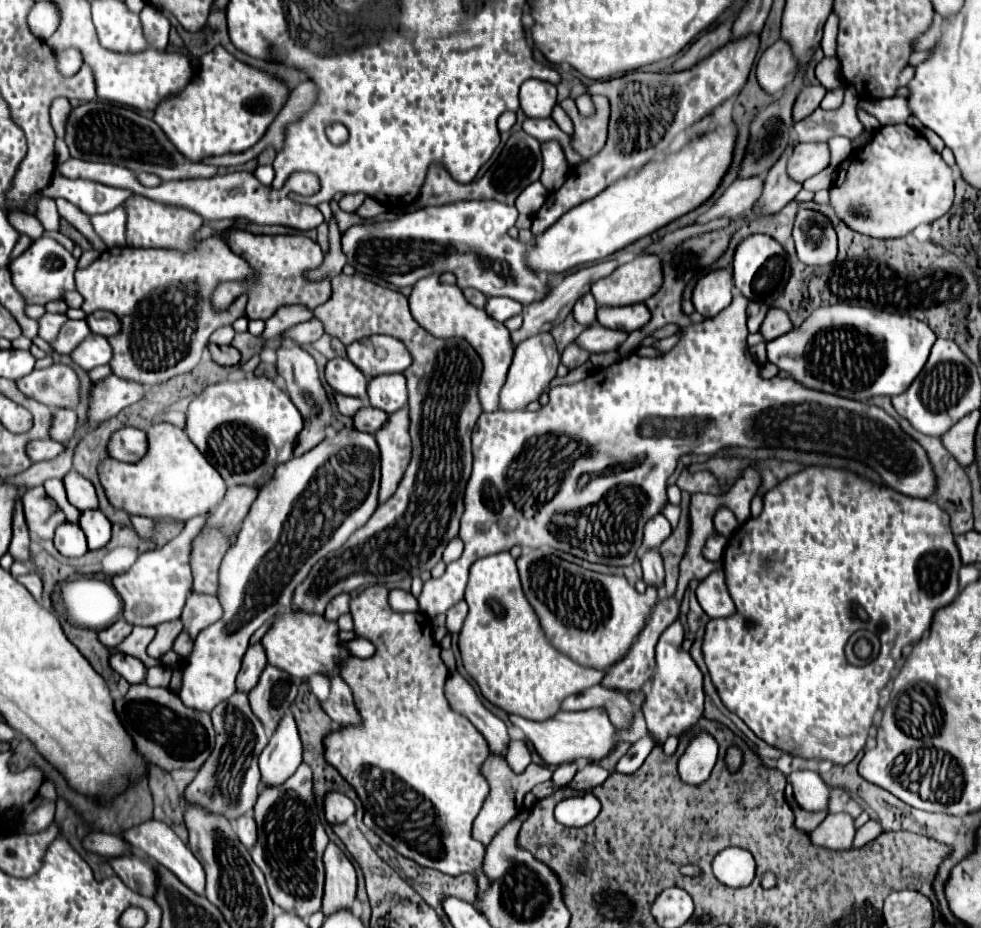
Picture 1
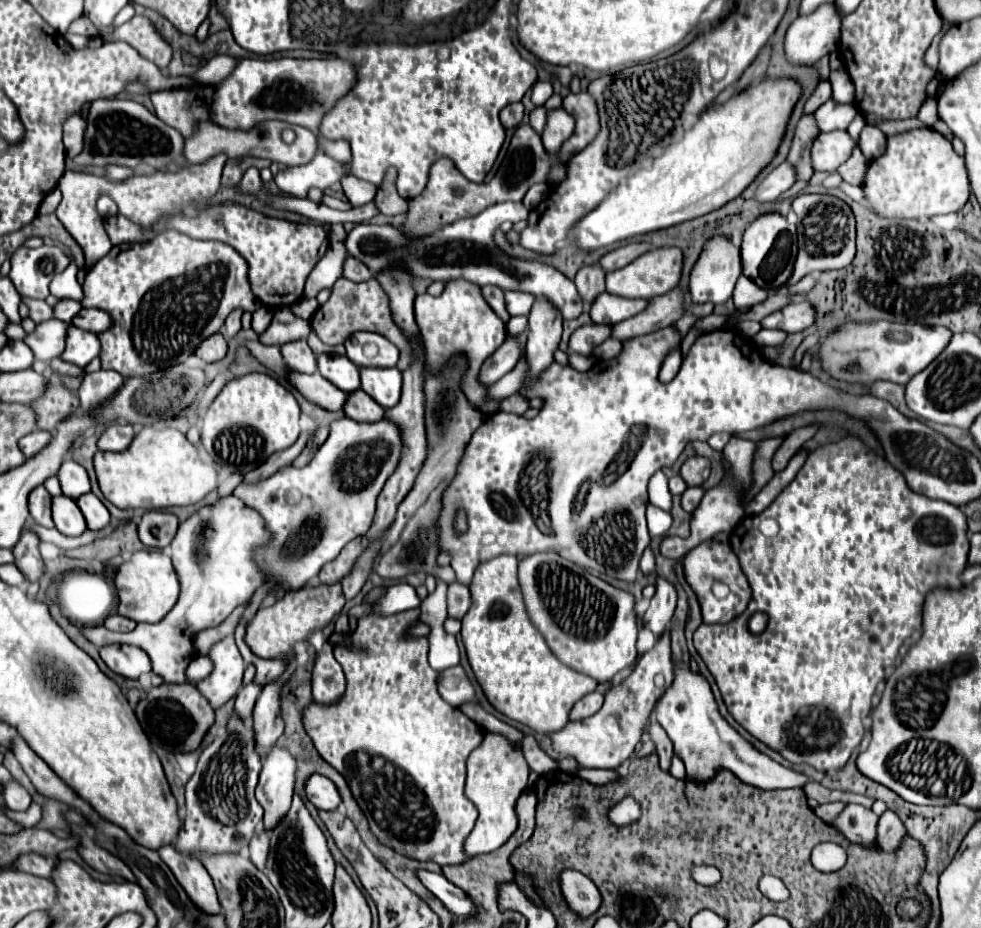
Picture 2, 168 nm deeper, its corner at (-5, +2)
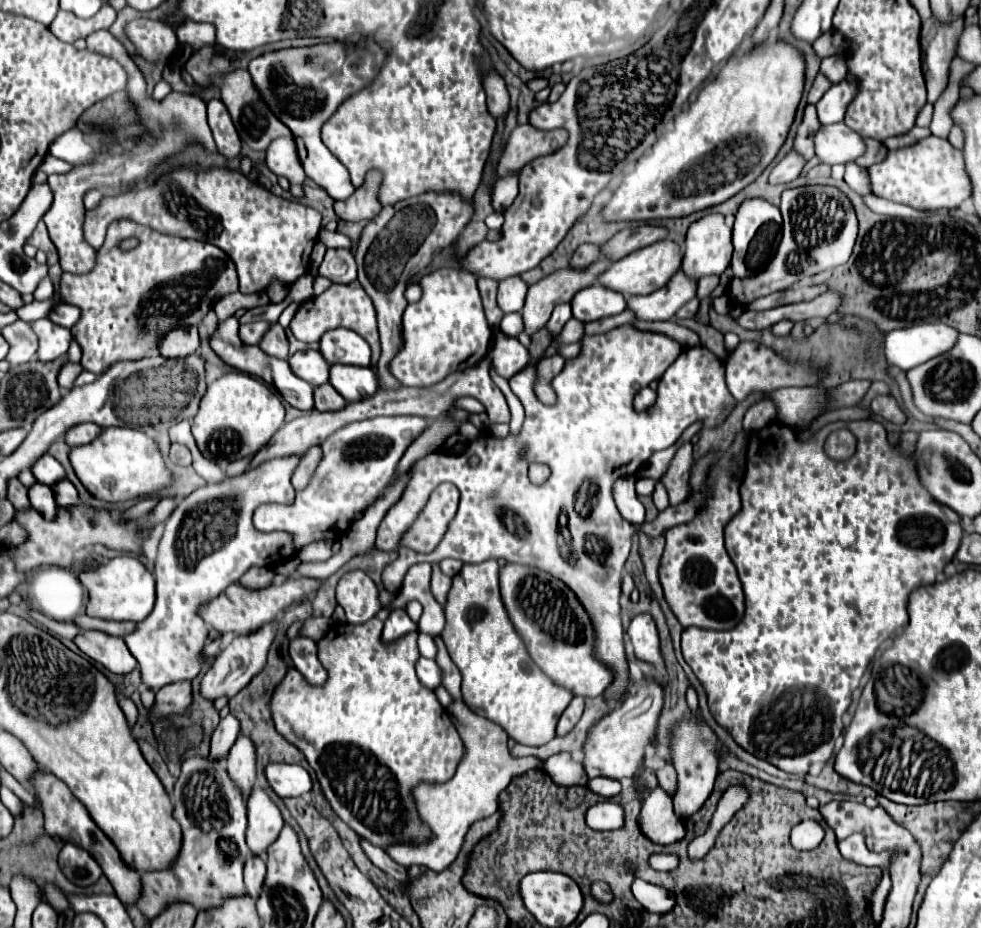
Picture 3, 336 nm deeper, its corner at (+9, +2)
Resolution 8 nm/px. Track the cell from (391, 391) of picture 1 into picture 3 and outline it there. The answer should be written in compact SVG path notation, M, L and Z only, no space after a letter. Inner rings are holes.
M333 364L329 368L329 384L347 402L369 398L379 388L373 370L363 368L363 366L335 366Z

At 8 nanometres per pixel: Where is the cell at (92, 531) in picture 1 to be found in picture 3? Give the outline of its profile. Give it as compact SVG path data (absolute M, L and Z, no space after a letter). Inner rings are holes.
M61 478L59 482L55 482L51 486L51 490L53 490L55 502L59 506L73 506L77 502L77 490L75 490L75 486L67 478Z

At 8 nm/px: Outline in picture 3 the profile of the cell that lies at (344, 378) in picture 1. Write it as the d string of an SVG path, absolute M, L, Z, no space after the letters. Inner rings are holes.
M319 350L295 352L293 356L289 356L287 362L289 362L293 374L303 378L311 386L321 386L321 384L329 382L329 364L325 362L325 358L321 356Z

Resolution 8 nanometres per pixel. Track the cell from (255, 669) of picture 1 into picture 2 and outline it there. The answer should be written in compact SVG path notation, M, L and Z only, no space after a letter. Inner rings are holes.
M255 680L249 682L249 684L245 684L245 686L241 688L241 692L237 694L237 698L235 698L235 712L237 712L239 716L243 716L243 718L249 718L251 712L253 712L257 694L259 694L261 690L263 690L263 686L257 684Z

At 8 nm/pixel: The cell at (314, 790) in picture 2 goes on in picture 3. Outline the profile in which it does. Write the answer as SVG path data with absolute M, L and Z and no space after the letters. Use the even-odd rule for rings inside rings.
M267 764L265 778L281 798L295 798L311 790L311 778L305 768L295 764Z

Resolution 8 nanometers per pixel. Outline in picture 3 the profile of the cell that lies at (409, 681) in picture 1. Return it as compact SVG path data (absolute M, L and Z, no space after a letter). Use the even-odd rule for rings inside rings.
M371 618L365 624L333 624L327 634L317 642L317 654L319 654L319 662L323 664L323 668L327 670L327 680L321 686L313 686L309 684L301 672L297 672L297 668L287 670L285 678L277 684L277 690L273 692L273 698L269 702L271 708L271 716L275 722L277 732L291 744L295 744L307 758L309 766L315 770L317 780L321 784L321 790L325 794L325 798L329 800L331 808L335 810L335 814L339 818L343 818L347 822L347 826L351 826L359 836L367 838L369 842L373 842L375 846L389 846L395 842L425 842L429 838L429 828L419 820L419 814L415 810L415 802L411 796L411 788L419 782L447 782L449 778L453 778L457 764L461 762L461 758L465 756L465 746L461 736L457 734L447 710L439 704L437 696L433 690L429 690L427 686L423 686L415 674L415 662L419 660L419 650L417 650L417 634L419 632L407 632L405 636L401 636L399 640L393 642L383 642L381 640L381 632L383 632L383 622L377 618Z

